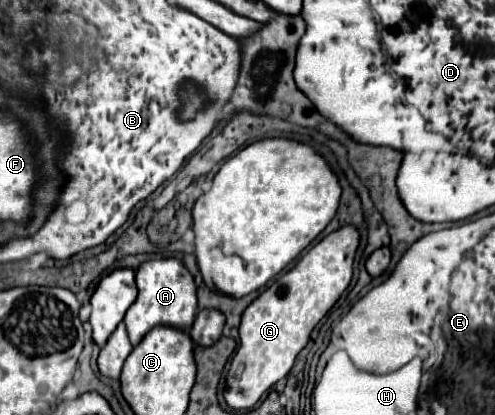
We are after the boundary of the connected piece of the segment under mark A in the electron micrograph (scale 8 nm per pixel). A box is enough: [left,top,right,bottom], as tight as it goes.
[125,259,197,347]

